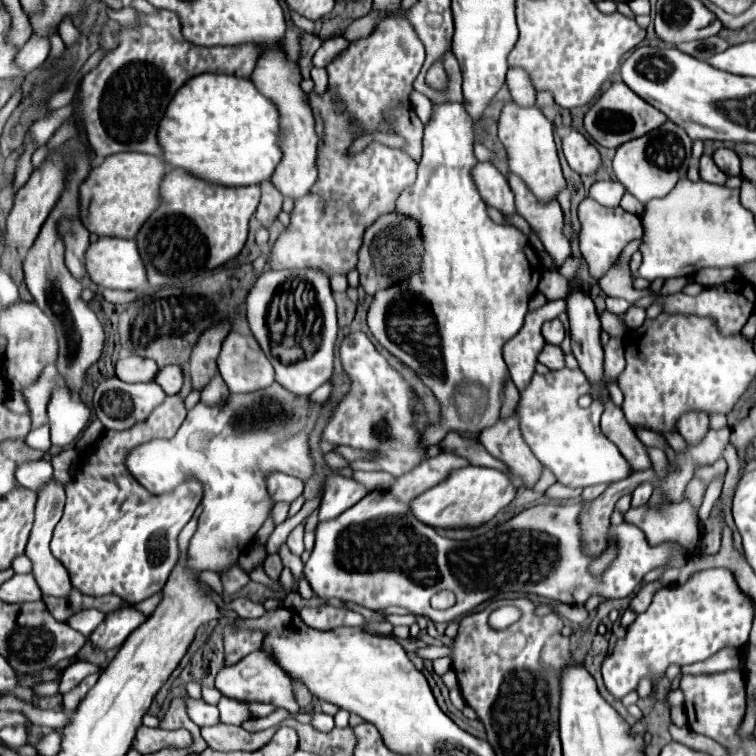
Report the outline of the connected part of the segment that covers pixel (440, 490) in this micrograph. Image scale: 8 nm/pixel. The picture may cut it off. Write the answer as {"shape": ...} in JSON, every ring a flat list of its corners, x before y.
{"shape":[[468,465,464,469,452,471,442,483,432,487,430,491,418,495,410,507,416,519,428,523,434,529,464,529,464,527,480,527,488,523,500,509,504,509,514,497,516,487,510,477,498,469,474,467]]}

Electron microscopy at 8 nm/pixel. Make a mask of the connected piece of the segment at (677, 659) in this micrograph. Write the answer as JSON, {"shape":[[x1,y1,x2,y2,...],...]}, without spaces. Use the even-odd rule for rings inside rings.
{"shape":[[728,569,698,571,688,583,672,589,660,589,650,607,638,615,628,633,602,665,602,677,608,691,622,699,638,687,642,677,660,677,668,665,690,665,704,661,724,647,744,649,752,627,752,599,734,581]]}

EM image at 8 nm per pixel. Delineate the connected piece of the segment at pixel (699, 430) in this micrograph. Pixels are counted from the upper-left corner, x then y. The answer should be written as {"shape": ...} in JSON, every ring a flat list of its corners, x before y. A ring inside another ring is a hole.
{"shape":[[700,411,684,413,678,419,678,431,688,443,700,443,700,439,704,437,704,431,708,431,708,427,710,427,710,419,706,413,700,413]]}

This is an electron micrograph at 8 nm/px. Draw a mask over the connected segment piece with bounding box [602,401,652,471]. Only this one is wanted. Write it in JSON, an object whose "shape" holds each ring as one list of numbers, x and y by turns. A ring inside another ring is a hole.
{"shape":[[612,401,606,403,606,409,602,413,602,433,612,439,612,443,620,449,620,453,626,457,634,471,646,471,652,467,646,445,636,437,622,409]]}

